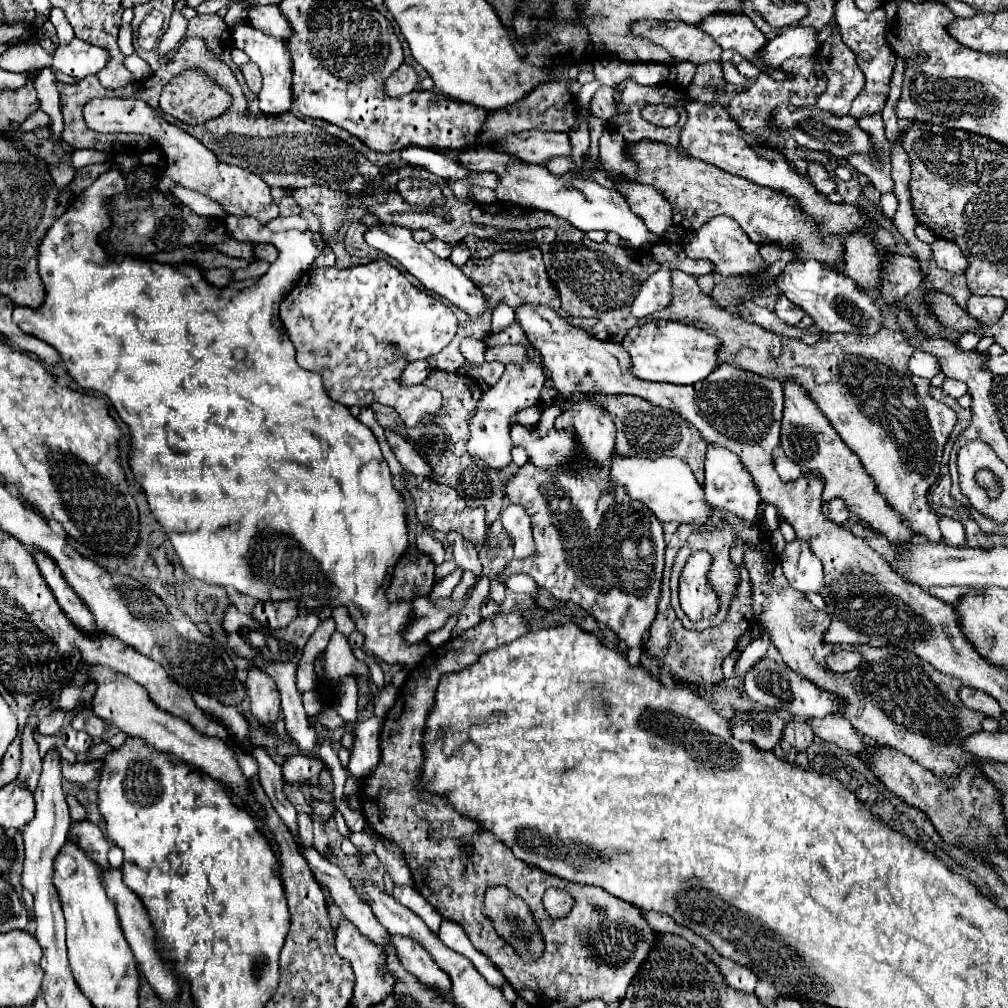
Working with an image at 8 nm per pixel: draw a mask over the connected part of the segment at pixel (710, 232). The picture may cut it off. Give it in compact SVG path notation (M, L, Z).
M716 216L704 224L704 228L690 232L684 240L684 250L690 258L708 258L716 264L716 272L722 276L732 276L732 274L752 274L758 276L766 270L766 262L758 252L758 244L744 234L740 224L728 216Z

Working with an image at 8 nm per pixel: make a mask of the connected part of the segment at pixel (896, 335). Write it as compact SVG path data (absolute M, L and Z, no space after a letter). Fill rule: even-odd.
M672 270L672 286L674 286L674 300L668 310L656 312L660 320L676 320L682 324L696 326L708 334L720 336L724 340L724 348L720 348L720 360L728 364L736 364L742 370L756 372L764 378L774 378L780 382L796 382L802 386L808 396L814 400L814 404L820 408L820 412L830 420L838 436L848 444L852 452L858 454L860 462L864 464L866 472L876 480L878 490L882 496L908 520L908 526L918 534L926 536L932 542L940 542L942 534L938 528L938 514L928 506L928 488L938 480L940 476L940 464L942 464L942 452L944 444L950 438L952 426L956 422L956 414L946 404L934 400L928 394L930 380L918 378L908 372L908 360L914 354L914 348L900 338L900 332L882 330L878 336L866 338L856 334L824 334L824 340L816 344L816 348L804 344L800 338L786 338L778 336L754 322L744 320L738 314L730 314L728 310L720 308L708 294L704 294L694 276L688 276L680 270Z

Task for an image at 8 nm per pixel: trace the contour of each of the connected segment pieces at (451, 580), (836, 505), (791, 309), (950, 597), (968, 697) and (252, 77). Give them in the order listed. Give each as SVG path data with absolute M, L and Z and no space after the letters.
M456 568L456 572L452 572L450 576L442 578L442 580L434 586L434 590L430 592L430 600L432 600L434 604L438 604L442 598L448 598L450 592L454 590L454 586L460 582L460 578L462 578L462 570Z
M832 500L828 504L822 504L822 514L828 522L840 522L844 524L848 520L848 512L844 508L842 500Z
M784 296L778 298L774 312L776 312L776 316L778 316L782 322L792 324L792 326L798 324L798 322L802 320L802 316L804 316L804 312L800 312L800 308L796 308L794 304L790 304L790 300L784 298Z
M930 588L932 596L936 596L942 602L950 602L950 604L958 604L958 600L968 592L970 588Z
M962 686L962 688L960 688L960 700L964 702L966 708L984 712L984 714L990 716L990 718L1000 720L1000 716L1002 716L1002 710L1000 710L1000 706L996 704L996 700L992 700L992 696L984 694L984 692L980 692L980 690L972 690L972 688Z
M248 62L246 66L242 66L242 74L244 74L244 78L246 78L248 88L250 88L254 94L258 94L260 88L262 88L262 76L260 76L260 70L256 68L256 64Z

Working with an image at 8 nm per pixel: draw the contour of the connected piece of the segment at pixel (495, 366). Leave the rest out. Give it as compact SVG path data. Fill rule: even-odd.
M464 362L464 366L460 366L456 370L458 374L470 376L470 378L482 378L484 382L488 382L490 386L502 376L504 372L504 364L500 362L482 362L482 364L472 364L472 362Z

